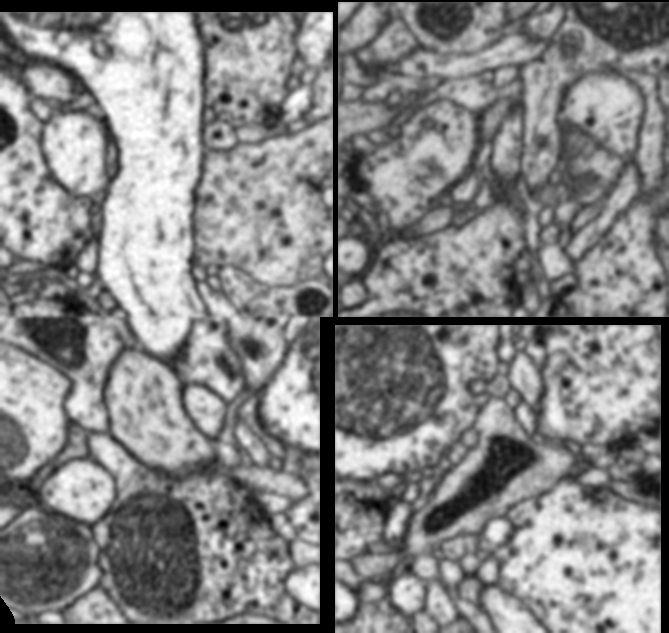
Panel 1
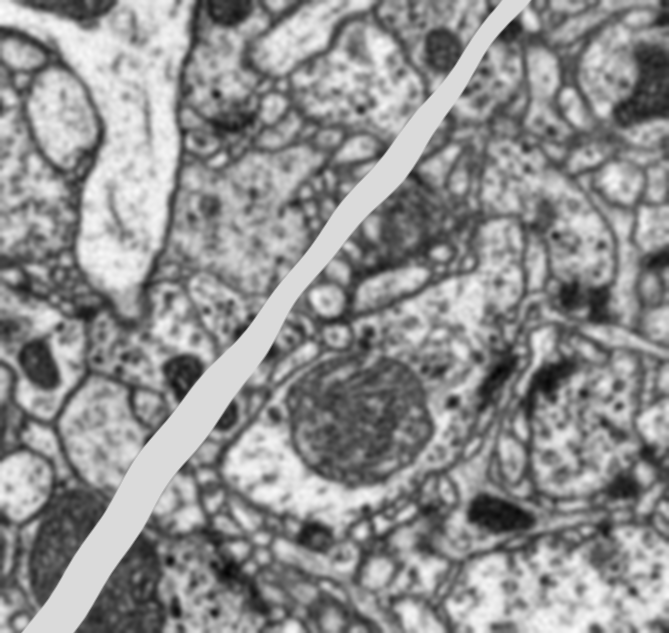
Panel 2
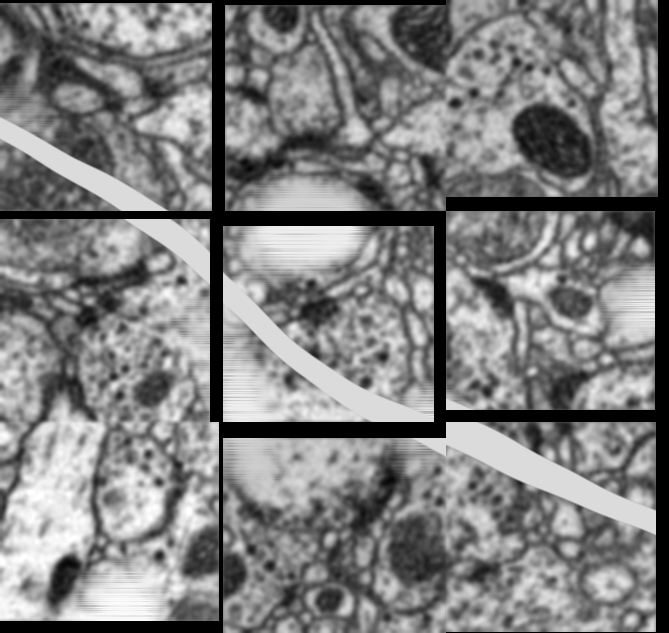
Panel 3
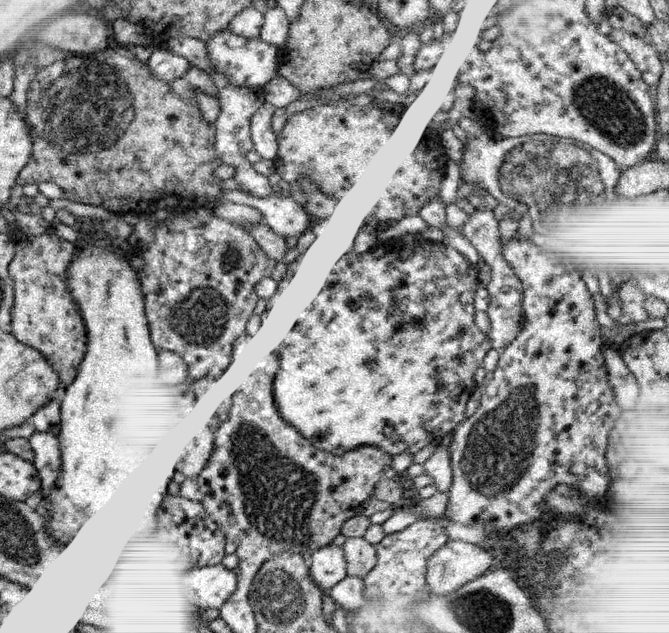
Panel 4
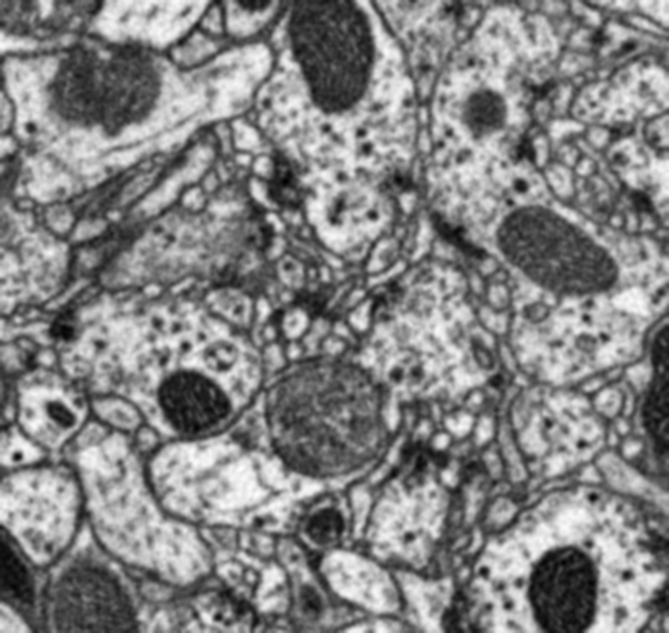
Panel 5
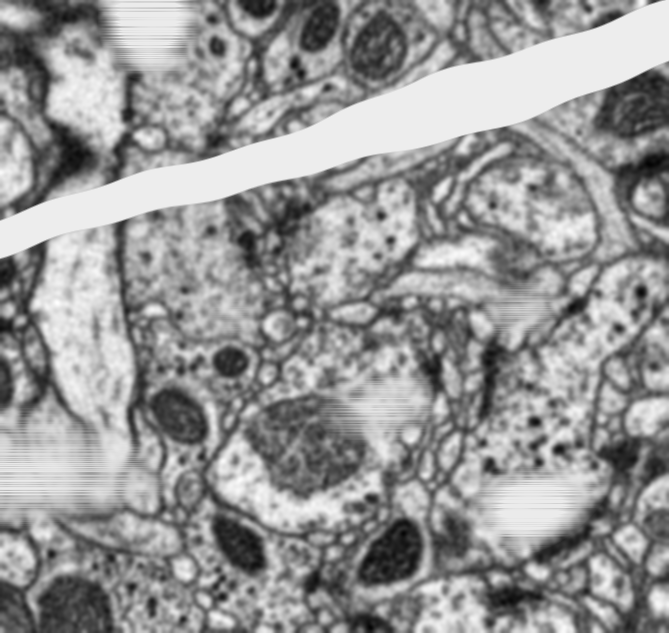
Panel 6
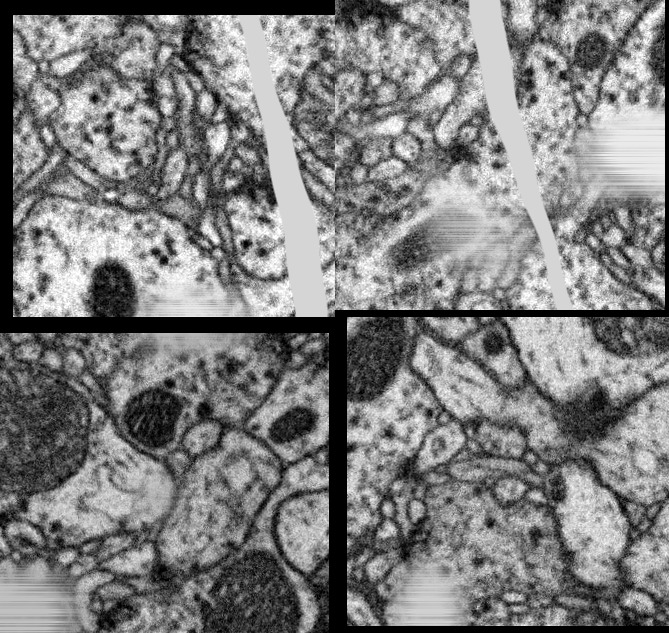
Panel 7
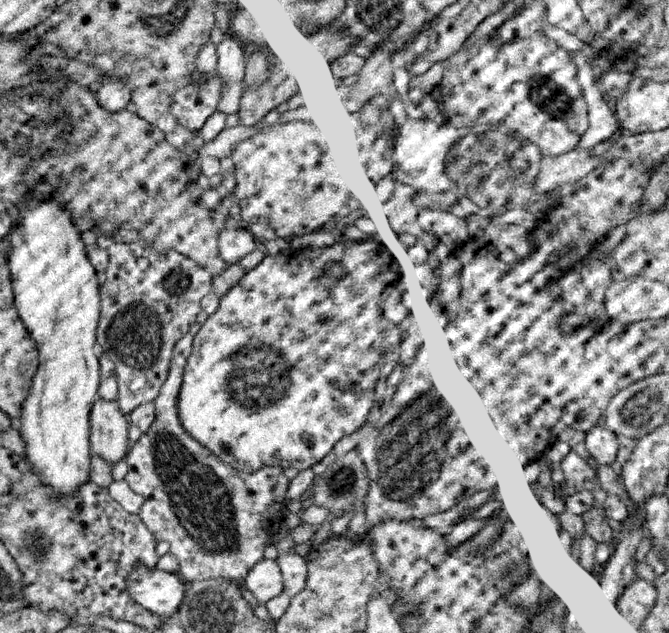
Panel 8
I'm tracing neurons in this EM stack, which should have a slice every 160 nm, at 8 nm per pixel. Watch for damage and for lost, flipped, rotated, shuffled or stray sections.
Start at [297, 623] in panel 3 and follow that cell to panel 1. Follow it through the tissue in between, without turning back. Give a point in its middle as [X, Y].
[438, 606]

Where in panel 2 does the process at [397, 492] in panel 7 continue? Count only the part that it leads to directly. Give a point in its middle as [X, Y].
[359, 148]

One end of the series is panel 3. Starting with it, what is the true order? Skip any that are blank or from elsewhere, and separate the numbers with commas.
3, 4, 8, 6, 1, 2, 7, 5

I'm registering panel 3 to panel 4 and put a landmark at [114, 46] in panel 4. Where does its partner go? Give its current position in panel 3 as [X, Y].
[91, 111]

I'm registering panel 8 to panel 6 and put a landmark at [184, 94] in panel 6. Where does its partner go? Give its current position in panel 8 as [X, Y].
[148, 62]

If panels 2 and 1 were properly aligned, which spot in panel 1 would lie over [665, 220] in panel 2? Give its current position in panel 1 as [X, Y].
[668, 134]

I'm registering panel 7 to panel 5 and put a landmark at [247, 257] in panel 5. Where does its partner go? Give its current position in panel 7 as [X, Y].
[446, 564]

